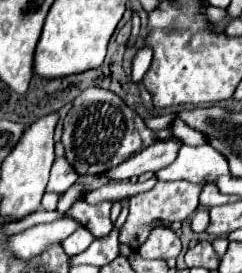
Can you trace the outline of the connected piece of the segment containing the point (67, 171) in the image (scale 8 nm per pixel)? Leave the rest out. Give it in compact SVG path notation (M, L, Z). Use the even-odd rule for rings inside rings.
M64 157L56 159L54 165L52 165L52 171L50 171L50 181L48 181L48 187L46 191L52 191L52 193L64 193L66 189L70 189L78 179L78 173L72 169L72 165L68 165L68 161Z

